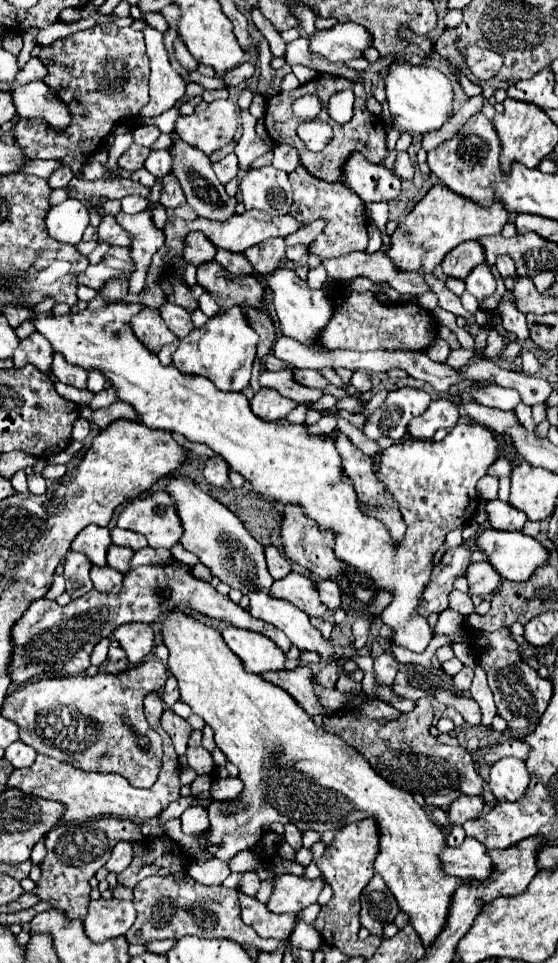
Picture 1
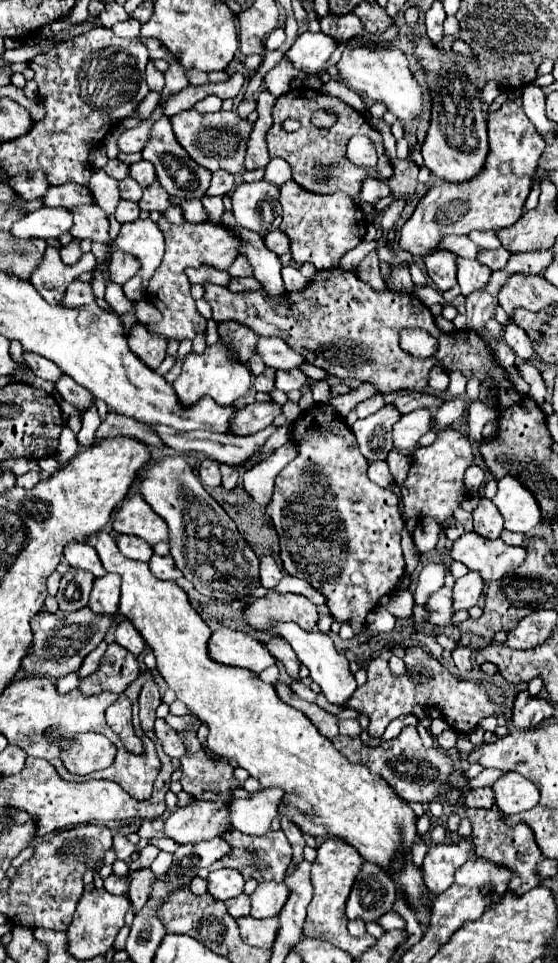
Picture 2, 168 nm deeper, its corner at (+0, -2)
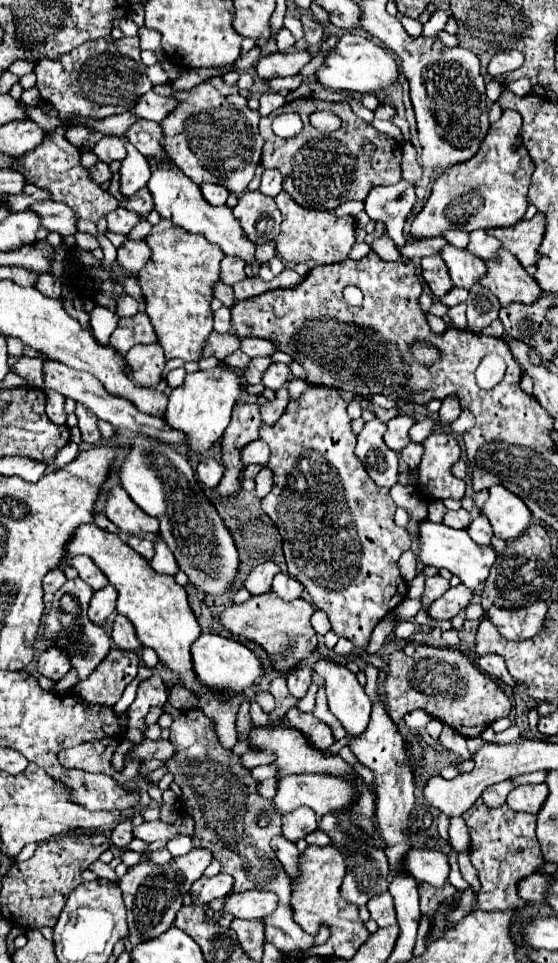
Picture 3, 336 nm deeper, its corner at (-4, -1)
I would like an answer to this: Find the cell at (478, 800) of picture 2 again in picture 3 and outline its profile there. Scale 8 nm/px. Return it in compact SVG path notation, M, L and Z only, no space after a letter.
M502 781L488 787L484 793L482 793L482 799L488 807L502 807L506 803L506 797L508 793L514 789L514 783L512 781Z

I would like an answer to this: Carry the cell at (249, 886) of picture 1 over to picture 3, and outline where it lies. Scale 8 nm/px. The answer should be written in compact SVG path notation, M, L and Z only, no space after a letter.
M218 873L216 877L200 877L190 887L192 903L204 905L204 903L210 903L216 897L226 897L226 893L232 891L232 883L234 883L234 879L226 873Z

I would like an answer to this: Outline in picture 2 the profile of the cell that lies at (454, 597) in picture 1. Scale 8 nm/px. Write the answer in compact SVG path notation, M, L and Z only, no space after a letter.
M442 586L440 590L436 590L428 602L426 602L428 610L430 610L430 622L436 626L450 626L452 616L454 616L454 608L452 608L452 588Z

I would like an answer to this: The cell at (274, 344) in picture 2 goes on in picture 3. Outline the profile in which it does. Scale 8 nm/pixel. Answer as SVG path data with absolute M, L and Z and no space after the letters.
M246 337L240 343L240 351L246 353L248 357L258 357L258 355L272 355L276 349L270 341L266 339L256 339L256 337Z

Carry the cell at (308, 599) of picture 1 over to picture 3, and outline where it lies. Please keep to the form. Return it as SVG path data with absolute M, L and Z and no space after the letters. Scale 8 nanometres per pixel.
M274 591L262 593L262 595L252 595L246 603L242 605L230 605L220 613L220 623L224 629L228 629L234 637L254 641L260 645L268 657L272 659L274 671L288 675L290 671L298 669L298 665L316 649L318 639L316 633L310 625L310 617L314 613L314 607L300 599L294 601L282 601Z

